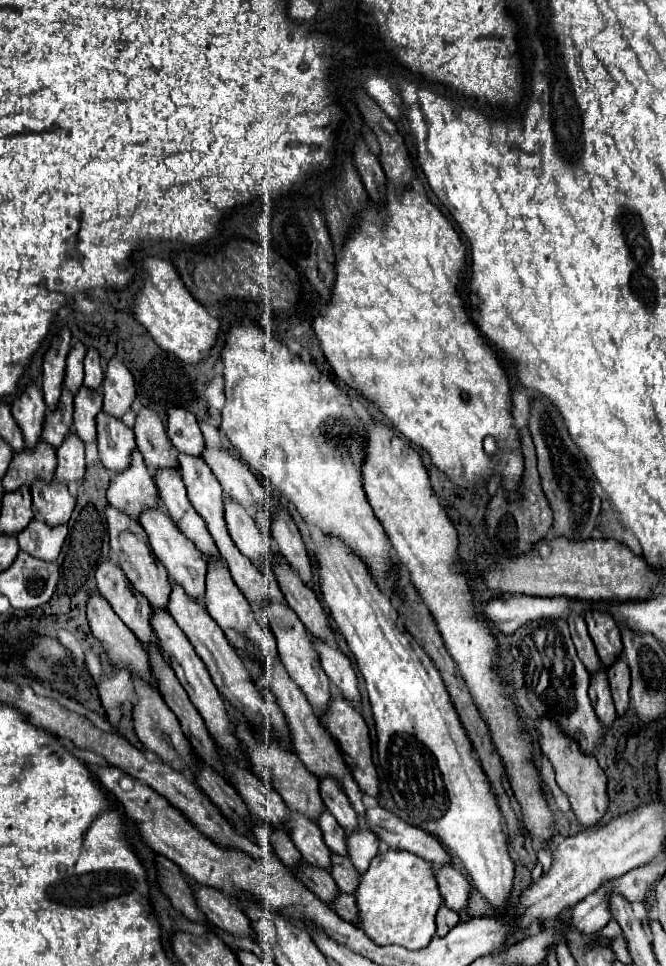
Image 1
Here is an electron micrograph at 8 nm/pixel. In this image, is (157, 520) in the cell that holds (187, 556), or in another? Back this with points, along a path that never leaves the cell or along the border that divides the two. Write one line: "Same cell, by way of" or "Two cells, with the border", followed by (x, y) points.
Same cell, by way of (172, 537)

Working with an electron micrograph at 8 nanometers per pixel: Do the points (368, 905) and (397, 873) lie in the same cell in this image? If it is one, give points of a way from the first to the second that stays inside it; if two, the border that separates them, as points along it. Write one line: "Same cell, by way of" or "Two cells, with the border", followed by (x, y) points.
Same cell, by way of (376, 906)

